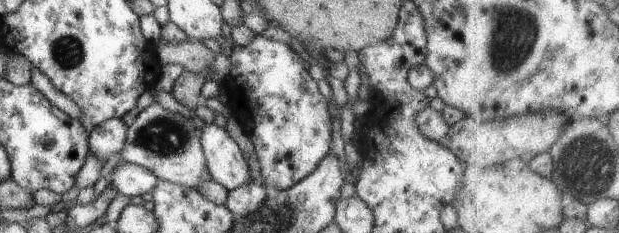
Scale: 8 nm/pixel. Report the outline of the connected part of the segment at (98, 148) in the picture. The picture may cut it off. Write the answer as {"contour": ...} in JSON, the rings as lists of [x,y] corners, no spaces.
{"contour":[[[111,118],[101,122],[90,131],[90,151],[104,164],[124,148],[128,127],[122,118]]]}

